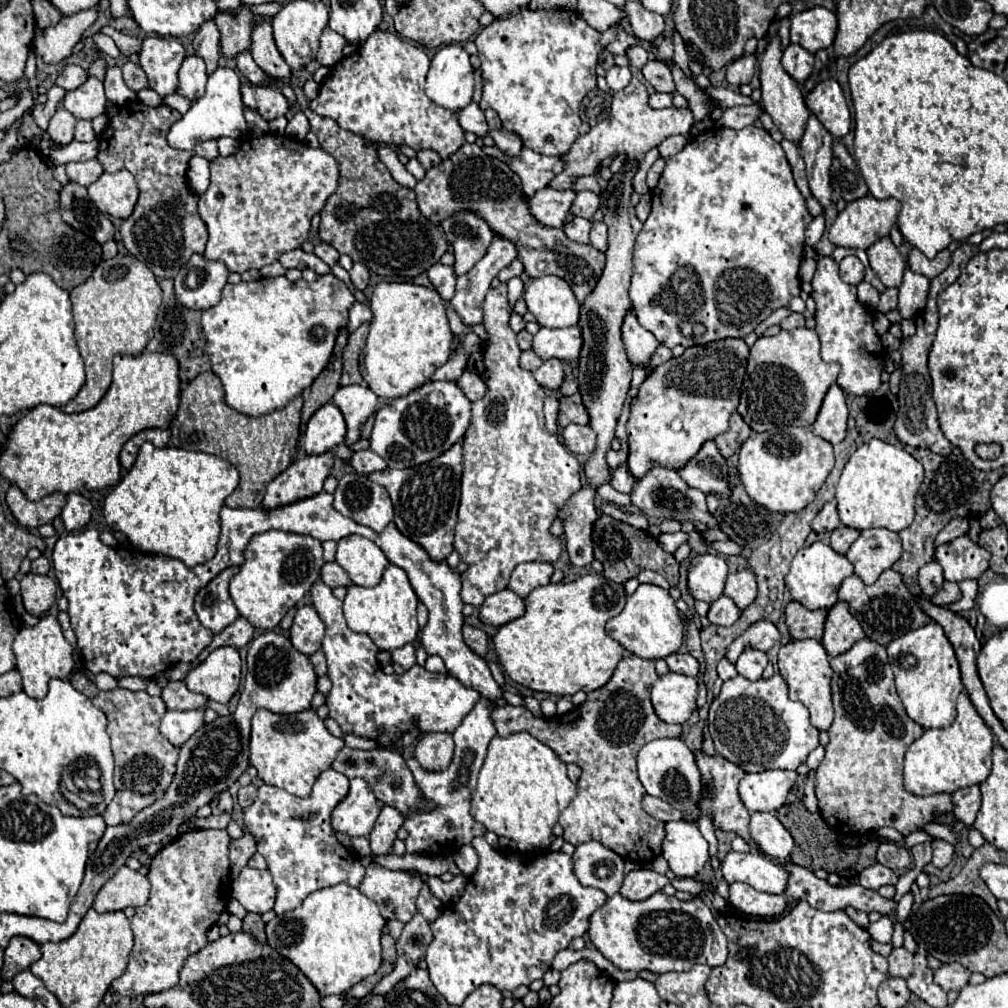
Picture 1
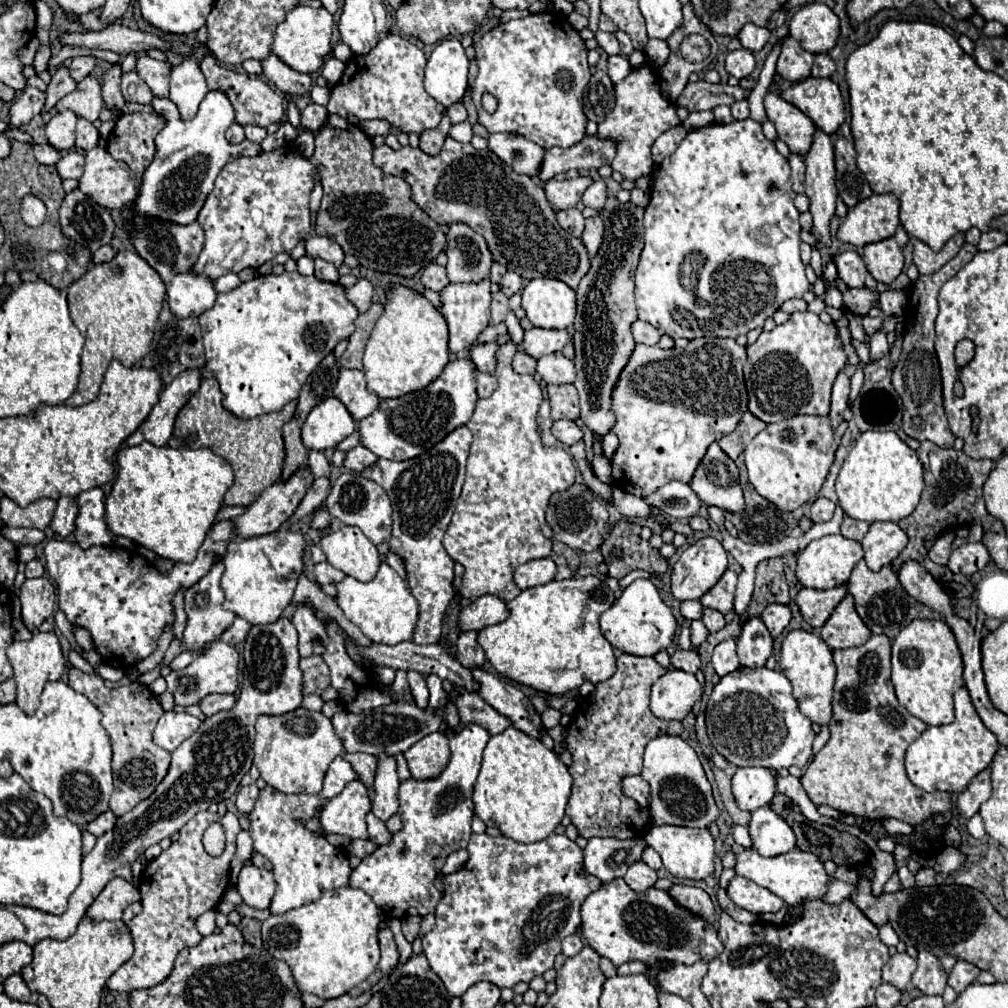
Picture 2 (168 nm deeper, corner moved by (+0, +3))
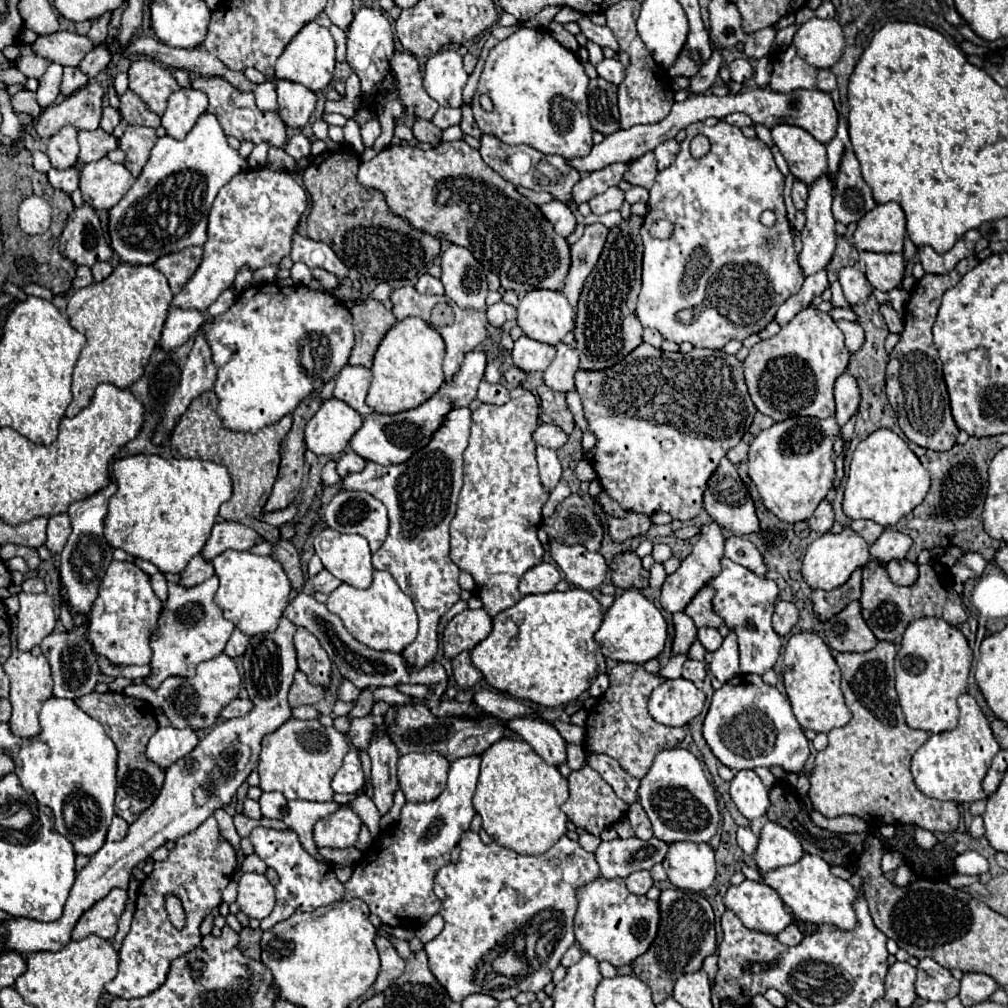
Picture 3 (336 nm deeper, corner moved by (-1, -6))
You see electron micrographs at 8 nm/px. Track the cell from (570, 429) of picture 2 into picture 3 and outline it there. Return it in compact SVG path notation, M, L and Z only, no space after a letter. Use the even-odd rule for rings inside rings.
M541 423L541 425L533 431L533 441L535 441L537 445L549 447L549 449L559 449L561 445L565 445L567 433L565 433L563 429L557 429L557 425Z

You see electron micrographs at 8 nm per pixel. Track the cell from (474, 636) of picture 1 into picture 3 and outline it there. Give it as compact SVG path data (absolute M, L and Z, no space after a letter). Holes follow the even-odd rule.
M463 651L453 659L453 679L459 689L471 689L475 683L483 679L481 671L471 665L469 651Z

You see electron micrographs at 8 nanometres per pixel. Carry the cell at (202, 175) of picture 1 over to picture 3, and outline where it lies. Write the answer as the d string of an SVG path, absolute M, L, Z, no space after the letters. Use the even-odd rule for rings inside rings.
M205 113L199 117L197 125L189 131L183 141L161 137L151 149L151 157L141 169L135 185L127 195L109 211L109 247L121 257L121 261L131 265L153 265L159 257L177 253L181 249L199 245L207 241L207 217L217 191L233 179L233 175L247 171L247 159L243 159L235 149L229 147L227 137L215 115Z

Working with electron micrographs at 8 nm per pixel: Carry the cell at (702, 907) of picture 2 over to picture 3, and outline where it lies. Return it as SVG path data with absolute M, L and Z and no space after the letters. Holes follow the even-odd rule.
M665 889L659 897L659 913L661 921L653 945L631 963L633 973L653 991L655 1005L673 995L677 977L689 973L689 969L691 973L699 971L705 957L715 953L715 917L705 897L683 889Z

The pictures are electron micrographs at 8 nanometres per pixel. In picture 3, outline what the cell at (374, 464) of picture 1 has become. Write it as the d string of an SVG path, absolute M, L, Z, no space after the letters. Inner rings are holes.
M349 451L349 453L343 453L339 459L337 459L337 473L339 473L339 477L347 477L349 473L357 473L357 471L361 471L363 467L365 467L365 459L363 457L359 457L357 453L353 453L353 451Z

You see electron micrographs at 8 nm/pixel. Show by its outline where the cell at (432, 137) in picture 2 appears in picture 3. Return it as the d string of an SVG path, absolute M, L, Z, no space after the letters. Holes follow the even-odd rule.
M415 119L413 125L413 135L421 141L421 143L431 143L433 147L437 147L441 143L441 129L437 129L431 121L425 119Z

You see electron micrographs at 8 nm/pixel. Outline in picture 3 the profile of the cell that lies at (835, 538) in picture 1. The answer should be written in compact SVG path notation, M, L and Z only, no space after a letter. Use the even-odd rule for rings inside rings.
M859 519L859 521L851 521L849 523L869 545L873 543L873 541L877 541L877 537L885 531L885 527L883 525L877 525L877 523L873 523L873 521L867 521L867 519Z

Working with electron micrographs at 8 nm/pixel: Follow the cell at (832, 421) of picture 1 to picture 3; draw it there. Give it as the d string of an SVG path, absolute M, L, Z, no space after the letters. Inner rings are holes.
M843 373L835 381L835 403L837 403L837 423L845 425L857 411L861 401L857 379L851 373Z

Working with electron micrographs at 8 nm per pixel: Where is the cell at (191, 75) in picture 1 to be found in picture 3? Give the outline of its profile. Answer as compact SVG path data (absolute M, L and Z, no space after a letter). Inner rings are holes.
M179 89L169 97L161 125L167 129L167 135L181 141L195 125L195 121L205 113L207 97L197 89Z

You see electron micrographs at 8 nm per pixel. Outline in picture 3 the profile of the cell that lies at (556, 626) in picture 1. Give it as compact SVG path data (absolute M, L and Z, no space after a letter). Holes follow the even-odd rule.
M587 591L525 595L517 605L493 617L489 637L471 649L471 663L501 693L543 707L561 707L583 695L595 677L605 673L605 657L593 639L601 621L603 609Z

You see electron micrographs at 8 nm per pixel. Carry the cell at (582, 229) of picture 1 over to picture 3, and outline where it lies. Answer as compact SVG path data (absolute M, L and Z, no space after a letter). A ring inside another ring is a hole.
M549 201L549 203L541 205L539 209L545 215L545 219L553 225L553 229L557 231L557 235L567 237L567 235L573 233L577 221L575 221L573 213L561 201Z

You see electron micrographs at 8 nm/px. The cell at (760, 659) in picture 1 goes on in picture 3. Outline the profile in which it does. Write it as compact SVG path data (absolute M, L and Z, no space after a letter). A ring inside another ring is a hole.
M723 557L721 573L717 577L711 577L705 585L715 591L713 611L723 619L725 625L731 625L733 633L737 635L741 671L755 675L763 675L765 671L769 671L775 665L781 651L781 639L771 625L773 607L779 593L775 581L767 577L759 577L753 571L745 569L743 565L737 565L731 559Z

